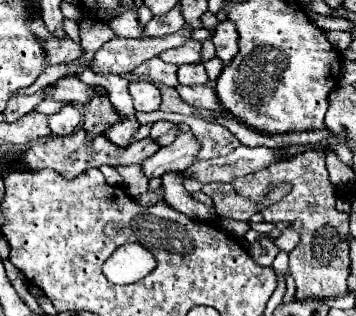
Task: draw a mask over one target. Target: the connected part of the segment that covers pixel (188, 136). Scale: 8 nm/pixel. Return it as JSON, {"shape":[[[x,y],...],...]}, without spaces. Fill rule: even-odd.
{"shape":[[[180,132],[170,146],[158,150],[152,158],[148,158],[142,164],[144,174],[146,178],[152,176],[160,178],[164,172],[184,170],[188,168],[188,164],[194,164],[198,160],[198,152],[200,152],[198,138],[192,132]]]}

